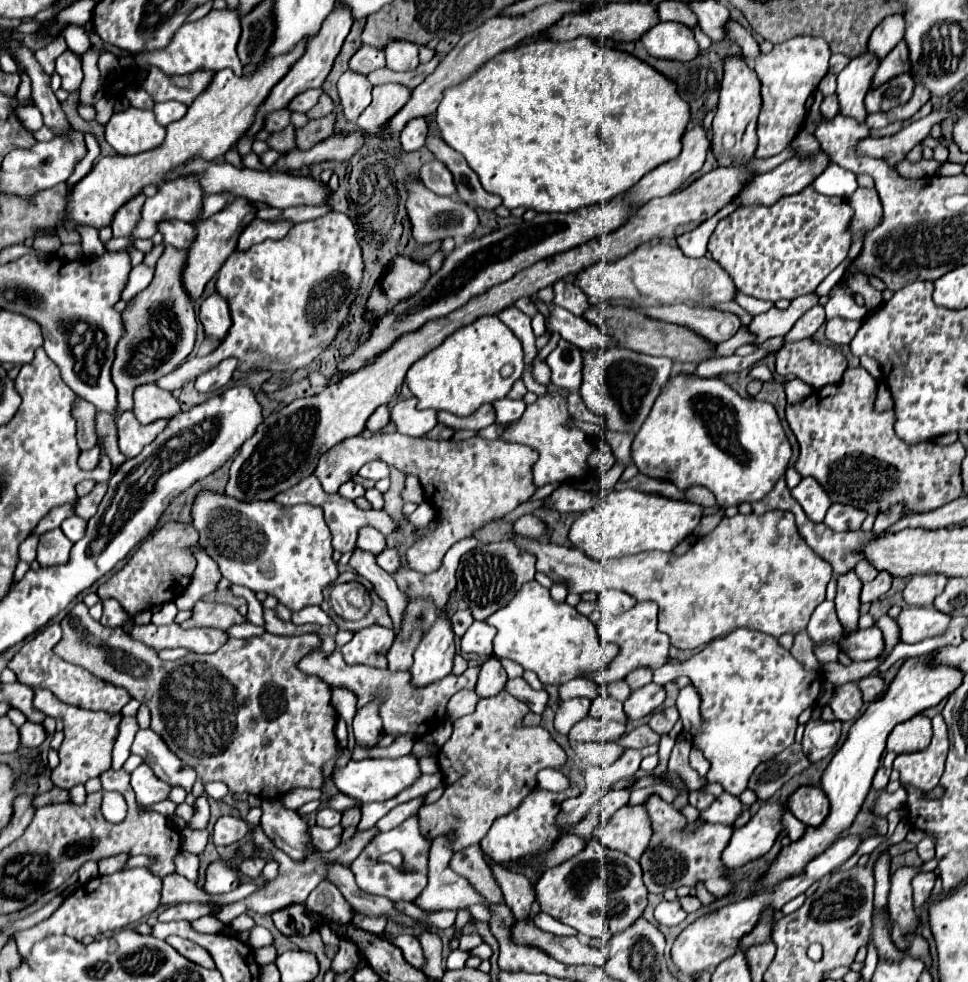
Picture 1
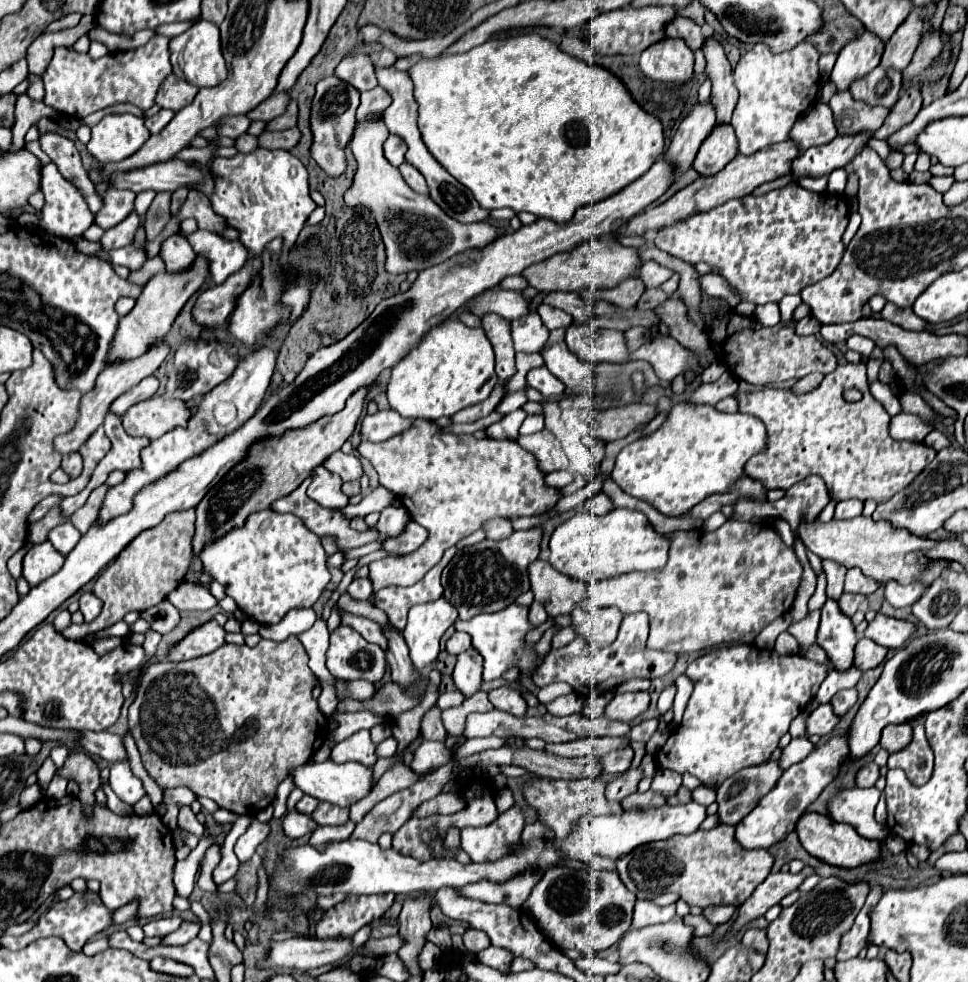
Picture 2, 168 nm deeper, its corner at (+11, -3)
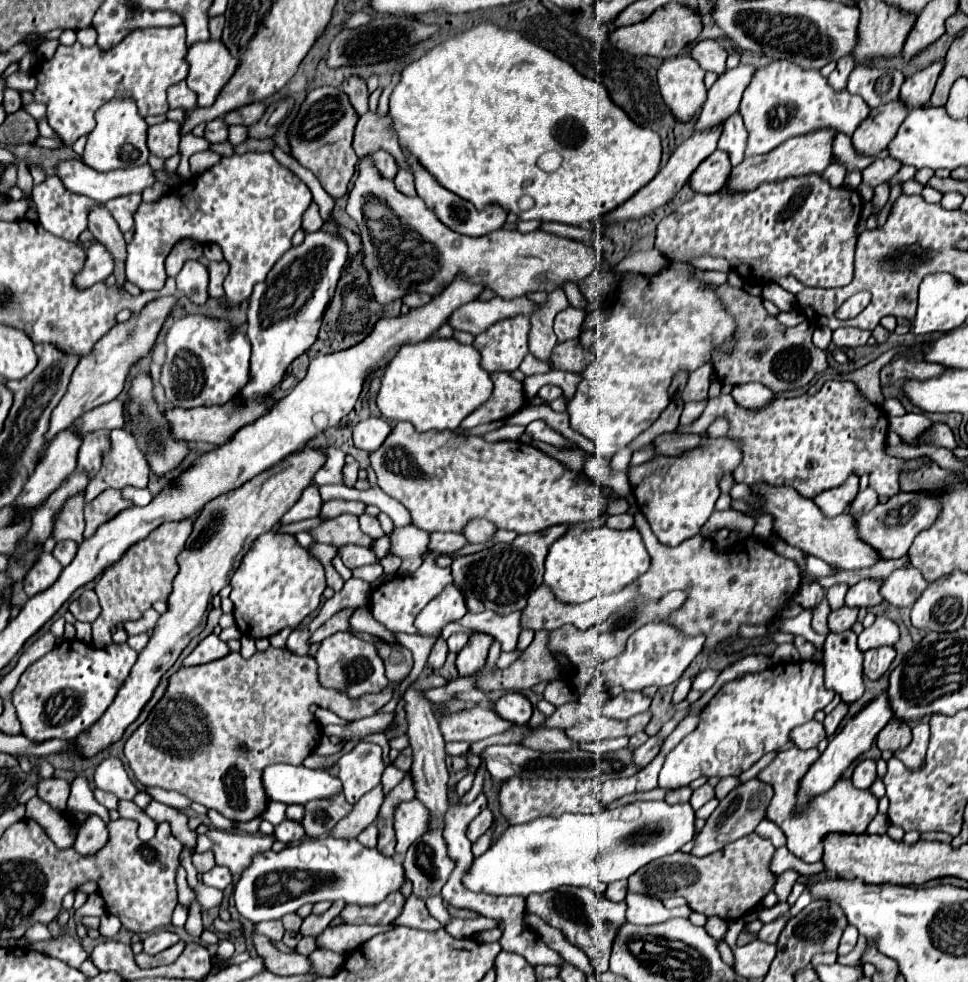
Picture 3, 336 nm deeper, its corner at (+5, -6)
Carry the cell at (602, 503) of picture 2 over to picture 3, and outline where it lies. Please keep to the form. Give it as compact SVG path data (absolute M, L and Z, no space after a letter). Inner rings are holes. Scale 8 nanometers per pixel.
M628 513L608 516L606 526L617 530L633 528L633 516L631 516L631 514Z

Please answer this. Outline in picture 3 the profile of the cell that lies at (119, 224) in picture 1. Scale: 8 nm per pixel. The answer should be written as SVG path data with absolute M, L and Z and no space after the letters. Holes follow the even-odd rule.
M127 194L119 196L115 200L109 200L105 206L111 212L111 216L117 220L119 230L127 232L133 228L133 214L141 204L141 194Z

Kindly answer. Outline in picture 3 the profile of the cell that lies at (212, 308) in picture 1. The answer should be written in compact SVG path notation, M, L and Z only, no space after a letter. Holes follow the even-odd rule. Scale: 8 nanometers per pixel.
M269 152L221 158L201 176L171 188L157 202L141 202L133 214L135 234L127 244L127 280L141 290L161 290L167 278L165 258L179 240L217 244L231 266L225 278L225 304L239 304L291 248L291 238L301 228L301 216L309 204L309 188Z

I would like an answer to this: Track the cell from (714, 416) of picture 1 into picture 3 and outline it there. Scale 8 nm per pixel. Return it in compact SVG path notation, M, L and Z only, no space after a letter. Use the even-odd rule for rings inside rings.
M705 438L703 448L691 450L681 458L655 458L629 470L631 488L639 510L645 514L653 534L665 546L679 546L701 532L701 526L709 520L715 500L719 496L719 478L733 472L741 460L739 442L723 438Z

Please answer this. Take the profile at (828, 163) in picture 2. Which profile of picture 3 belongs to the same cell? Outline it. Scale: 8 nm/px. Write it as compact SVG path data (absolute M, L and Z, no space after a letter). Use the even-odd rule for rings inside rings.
M901 100L887 102L875 110L859 124L859 128L853 134L853 144L859 148L859 152L867 154L879 154L887 148L891 142L891 136L895 136L899 124L907 116L907 106Z

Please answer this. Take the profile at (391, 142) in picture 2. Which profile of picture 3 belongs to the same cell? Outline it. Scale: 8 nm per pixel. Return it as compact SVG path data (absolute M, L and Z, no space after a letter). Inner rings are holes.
M375 152L375 156L371 156L371 158L373 158L373 166L377 168L377 172L383 178L393 180L395 172L399 170L399 168L395 168L395 160L391 160L391 156L387 156L387 152Z

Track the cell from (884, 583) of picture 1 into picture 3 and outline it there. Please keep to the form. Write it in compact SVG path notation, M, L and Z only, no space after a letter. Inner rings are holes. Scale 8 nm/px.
M843 606L829 614L827 626L829 626L829 632L845 632L855 624L855 620L857 620L857 610Z

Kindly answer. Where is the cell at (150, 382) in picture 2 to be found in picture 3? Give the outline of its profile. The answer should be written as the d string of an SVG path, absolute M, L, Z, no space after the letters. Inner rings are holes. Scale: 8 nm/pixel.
M111 400L109 404L103 404L87 414L81 416L81 424L79 420L75 422L75 434L77 436L85 436L89 432L95 430L115 430L115 428L123 428L125 422L125 412L123 412L123 402L121 400Z

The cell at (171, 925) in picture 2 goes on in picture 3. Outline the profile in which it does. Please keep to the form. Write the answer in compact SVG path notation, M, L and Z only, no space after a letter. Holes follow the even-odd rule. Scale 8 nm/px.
M159 930L159 932L151 932L145 940L143 940L143 952L149 956L155 956L163 950L167 950L169 946L177 944L177 934L169 932L169 930Z

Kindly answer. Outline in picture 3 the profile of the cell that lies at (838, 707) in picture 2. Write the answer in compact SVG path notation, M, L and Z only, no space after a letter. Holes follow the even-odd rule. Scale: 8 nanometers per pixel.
M839 704L831 714L825 716L825 720L823 720L823 728L825 728L827 738L831 738L831 736L837 732L837 726L839 726L839 722L845 718L847 710L849 710L847 704Z

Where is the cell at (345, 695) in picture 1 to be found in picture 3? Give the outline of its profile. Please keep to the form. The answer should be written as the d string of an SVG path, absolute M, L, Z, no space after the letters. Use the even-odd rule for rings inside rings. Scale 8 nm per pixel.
M271 764L261 774L267 800L283 804L305 804L307 800L327 798L341 792L337 776L327 770L309 770L305 766Z

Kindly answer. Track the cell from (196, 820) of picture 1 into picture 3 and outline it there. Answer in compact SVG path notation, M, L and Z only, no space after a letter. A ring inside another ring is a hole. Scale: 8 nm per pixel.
M193 902L191 910L189 910L189 918L187 918L187 924L185 924L185 930L189 936L193 938L199 938L201 932L203 932L203 924L201 924L201 912L199 912L199 904Z

